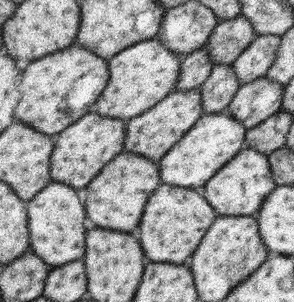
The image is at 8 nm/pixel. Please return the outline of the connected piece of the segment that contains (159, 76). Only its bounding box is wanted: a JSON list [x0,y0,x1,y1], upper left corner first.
[93,39,182,121]

